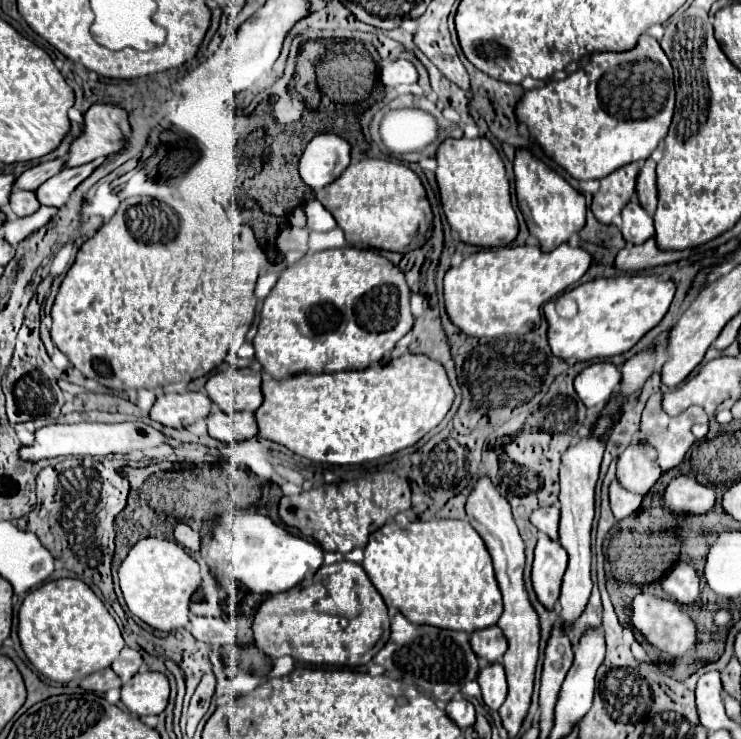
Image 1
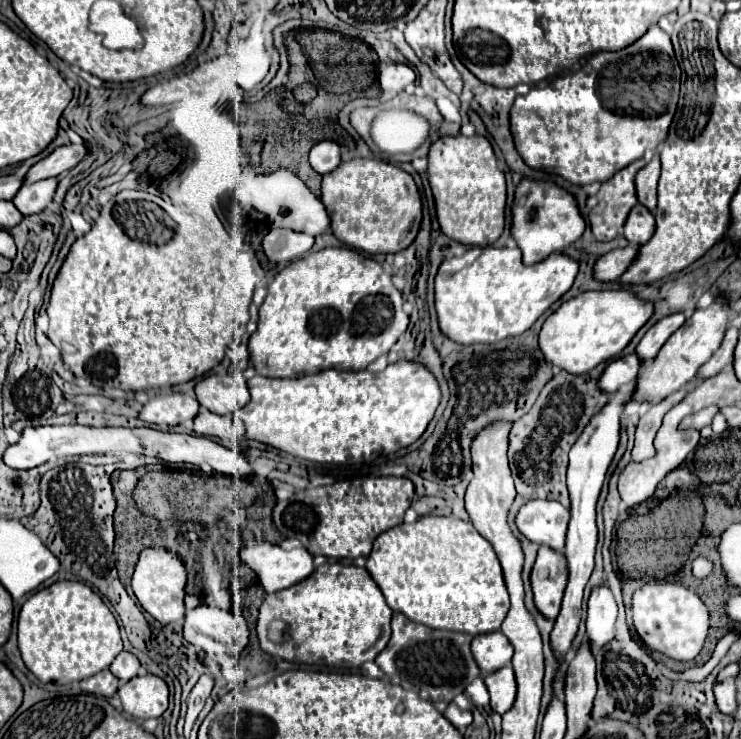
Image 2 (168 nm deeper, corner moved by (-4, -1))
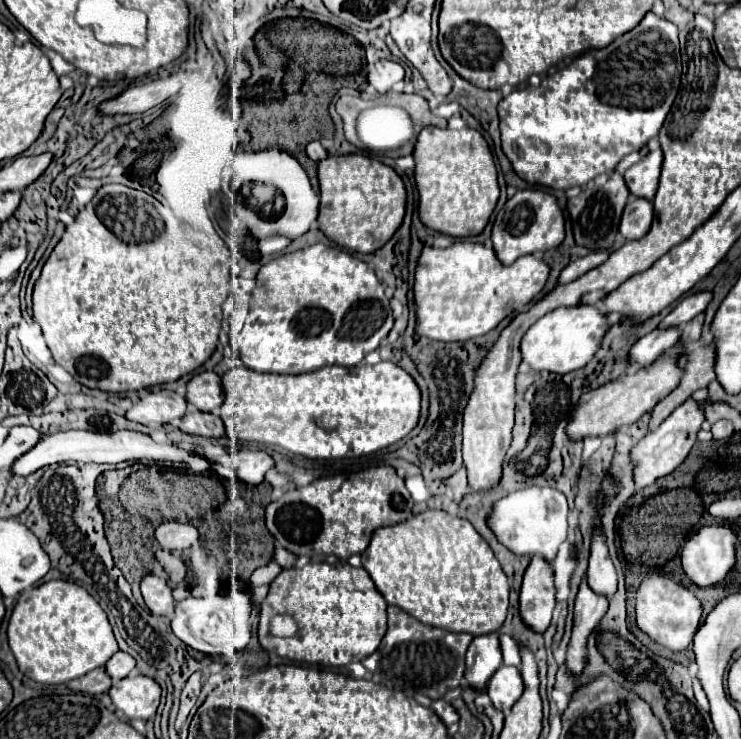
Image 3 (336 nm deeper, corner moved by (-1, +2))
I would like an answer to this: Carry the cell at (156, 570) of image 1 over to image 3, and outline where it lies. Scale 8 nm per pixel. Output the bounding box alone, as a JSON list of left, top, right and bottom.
[141,572,175,618]

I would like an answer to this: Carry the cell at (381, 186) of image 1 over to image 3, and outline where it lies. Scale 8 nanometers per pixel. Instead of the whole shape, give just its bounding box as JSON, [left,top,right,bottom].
[317,154,407,252]

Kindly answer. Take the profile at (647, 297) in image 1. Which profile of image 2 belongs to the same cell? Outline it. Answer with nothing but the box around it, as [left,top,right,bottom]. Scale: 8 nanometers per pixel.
[538,291,654,375]

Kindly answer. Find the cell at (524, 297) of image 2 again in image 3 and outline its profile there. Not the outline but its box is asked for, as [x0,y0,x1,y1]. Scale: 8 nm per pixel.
[415,242,549,342]

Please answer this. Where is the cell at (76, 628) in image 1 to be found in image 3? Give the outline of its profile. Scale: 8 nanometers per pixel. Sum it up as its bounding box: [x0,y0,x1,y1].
[9,580,119,684]

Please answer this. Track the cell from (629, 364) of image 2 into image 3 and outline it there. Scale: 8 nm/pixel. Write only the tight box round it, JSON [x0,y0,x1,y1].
[629,330,679,366]

